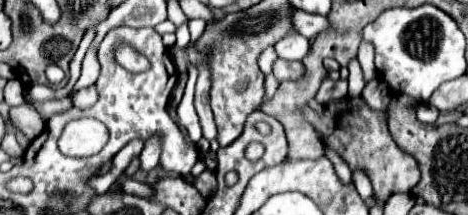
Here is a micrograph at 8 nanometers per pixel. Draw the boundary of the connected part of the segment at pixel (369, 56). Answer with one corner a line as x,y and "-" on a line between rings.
363,41
359,45
359,53
357,53
357,59
361,63
361,69
365,73
365,81
373,79
373,75
377,75
377,69
373,65
373,45
369,45
367,41

